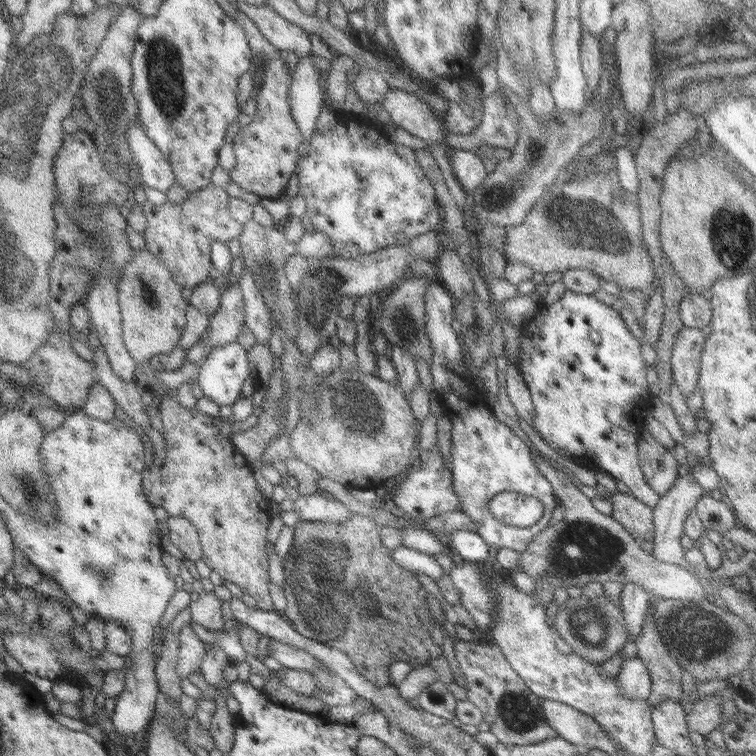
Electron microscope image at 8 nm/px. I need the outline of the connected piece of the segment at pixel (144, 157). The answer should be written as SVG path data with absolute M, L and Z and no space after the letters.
M137 121L127 127L123 140L131 153L131 162L139 168L140 184L165 193L174 184L171 168L162 152L145 136Z

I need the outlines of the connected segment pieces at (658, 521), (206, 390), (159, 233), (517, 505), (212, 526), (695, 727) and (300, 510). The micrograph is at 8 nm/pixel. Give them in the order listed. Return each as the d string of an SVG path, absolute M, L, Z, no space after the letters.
M689 472L678 476L671 488L658 498L657 504L652 508L652 525L654 526L652 538L652 551L649 553L655 560L662 563L676 564L689 570L689 565L683 558L686 551L681 545L679 537L682 526L689 511L694 510L695 503L706 492L693 480Z
M232 342L216 346L199 362L195 384L203 397L217 406L229 406L240 398L241 385L250 375L245 349Z
M209 183L199 191L187 194L180 204L166 200L160 205L152 205L146 200L141 205L147 225L142 236L145 251L164 264L180 288L193 289L214 274L209 258L211 243L226 245L241 235L242 225L229 216L229 199L225 190Z
M517 493L495 494L488 502L488 511L500 523L517 528L531 526L543 514L536 498L520 499Z
M175 396L159 397L157 416L161 420L165 435L165 449L153 448L153 465L142 471L143 496L151 506L163 508L169 517L186 518L194 527L201 547L201 559L210 570L217 572L221 580L231 582L248 594L257 603L259 611L270 612L268 594L268 557L265 550L265 532L272 512L270 500L261 497L259 487L246 461L234 450L229 437L223 437L213 417L199 413L195 408L181 408Z
M714 693L704 699L693 701L691 710L685 715L685 725L687 725L687 729L701 737L707 737L711 730L717 729L721 725L719 717L720 700Z
M317 491L302 492L292 503L298 521L341 524L352 515L340 501Z

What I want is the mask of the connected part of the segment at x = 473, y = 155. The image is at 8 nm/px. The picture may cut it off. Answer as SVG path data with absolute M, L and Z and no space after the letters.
M450 150L449 167L451 167L455 181L468 193L479 187L483 183L483 179L487 177L481 154L472 150Z

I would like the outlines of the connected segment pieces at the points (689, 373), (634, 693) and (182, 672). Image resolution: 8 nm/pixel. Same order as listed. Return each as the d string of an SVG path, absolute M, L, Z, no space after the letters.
M683 327L676 332L670 354L672 382L684 400L696 391L699 359L706 336L701 330Z
M626 658L614 676L617 690L627 698L647 698L650 695L650 676L639 658Z
M185 624L178 633L175 673L179 680L185 680L190 673L194 673L201 666L203 654L205 654L204 644L191 630L190 624Z

